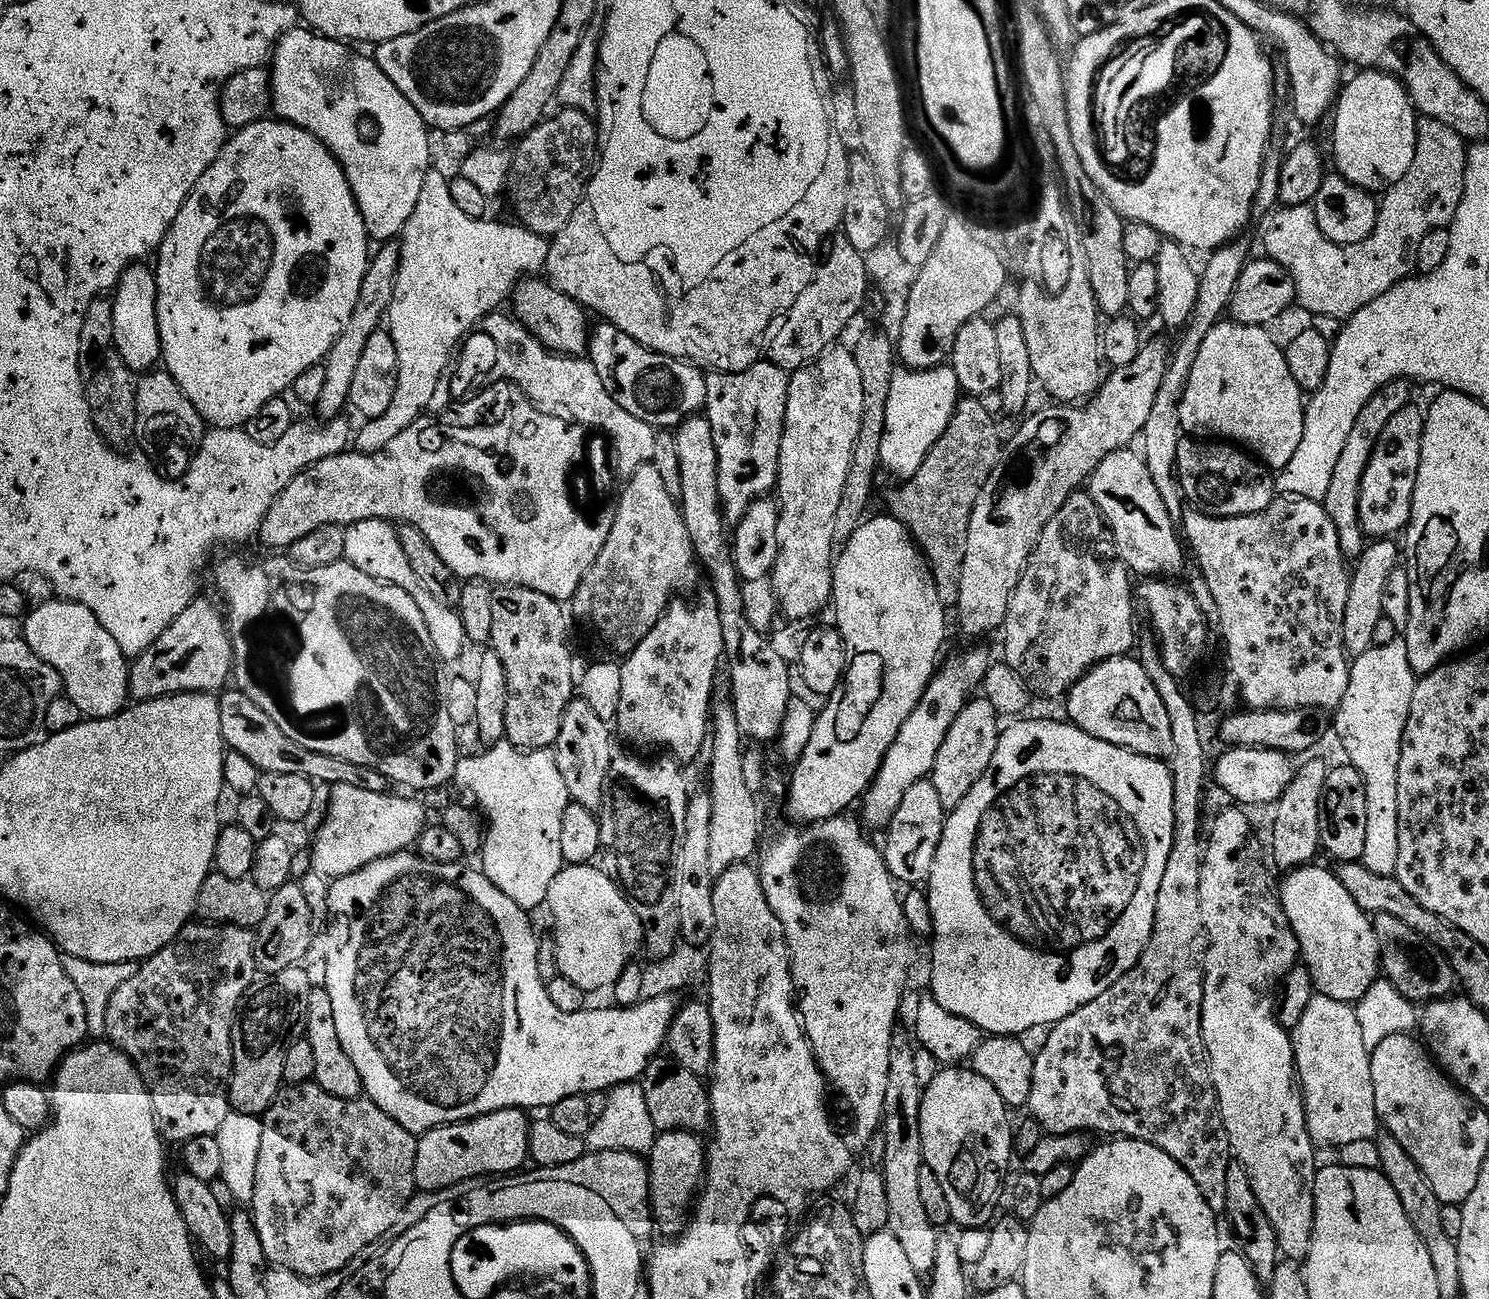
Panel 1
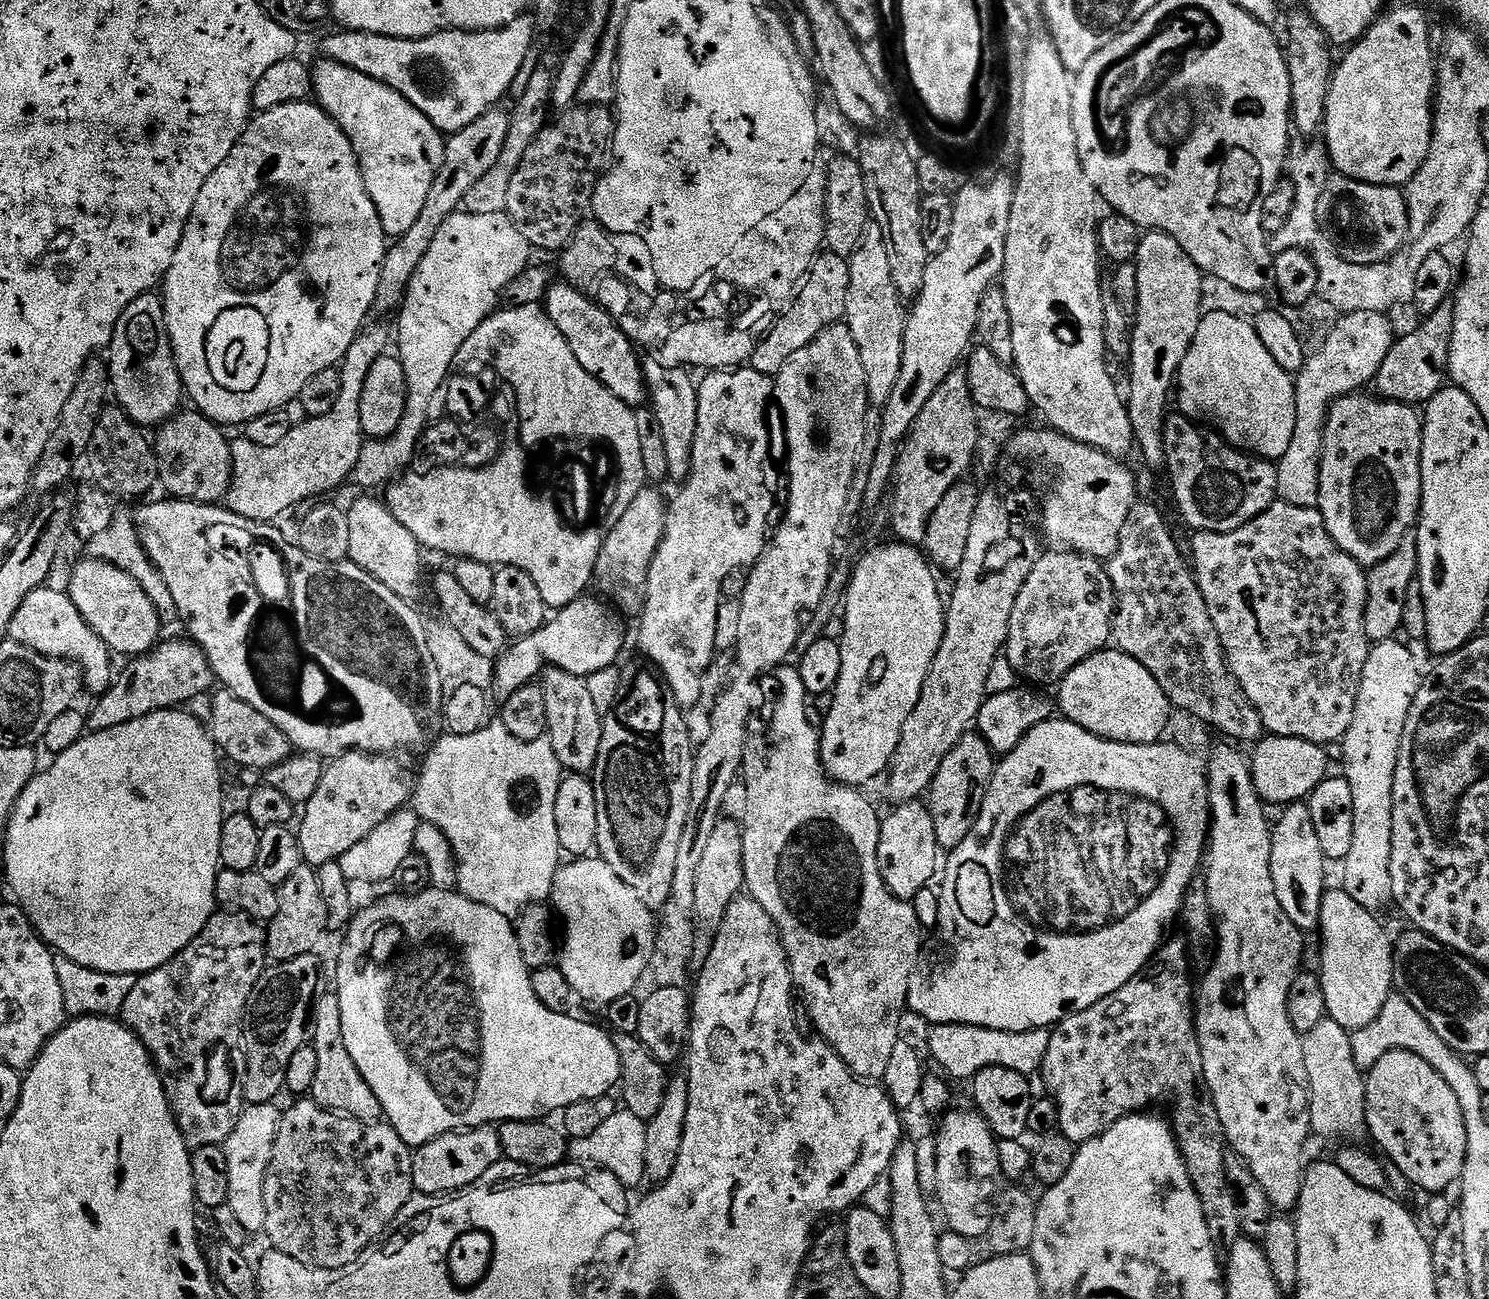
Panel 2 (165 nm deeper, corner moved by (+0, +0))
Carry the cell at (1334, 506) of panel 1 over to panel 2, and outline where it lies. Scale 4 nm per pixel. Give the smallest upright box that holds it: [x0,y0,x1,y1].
[1374,299,1454,406]

